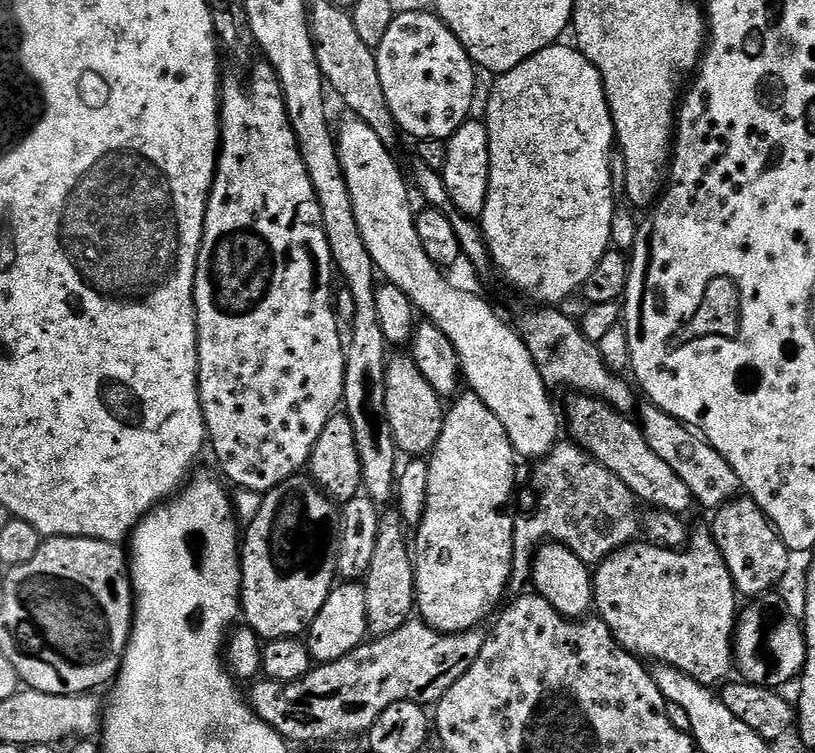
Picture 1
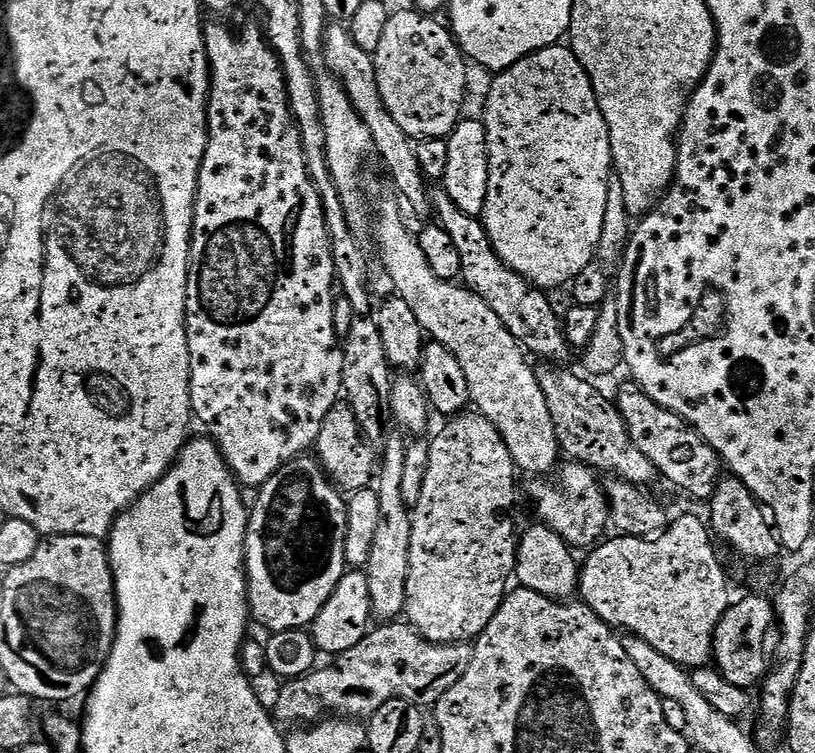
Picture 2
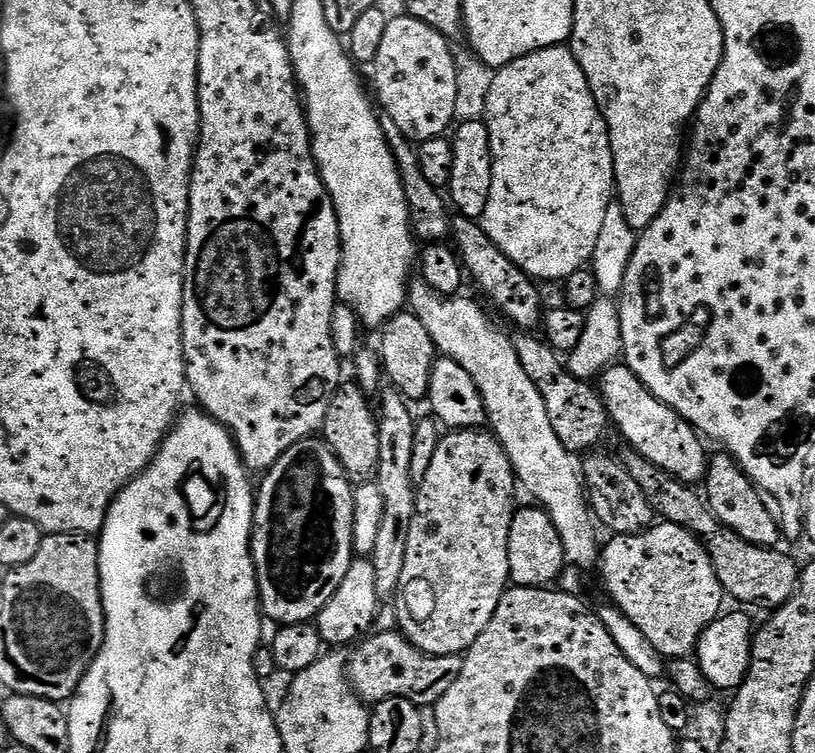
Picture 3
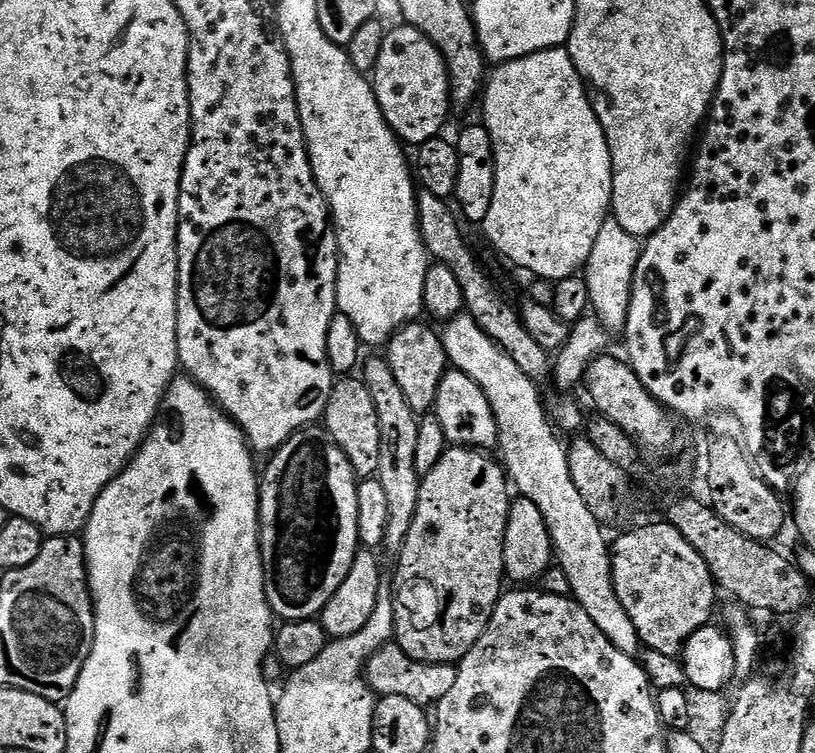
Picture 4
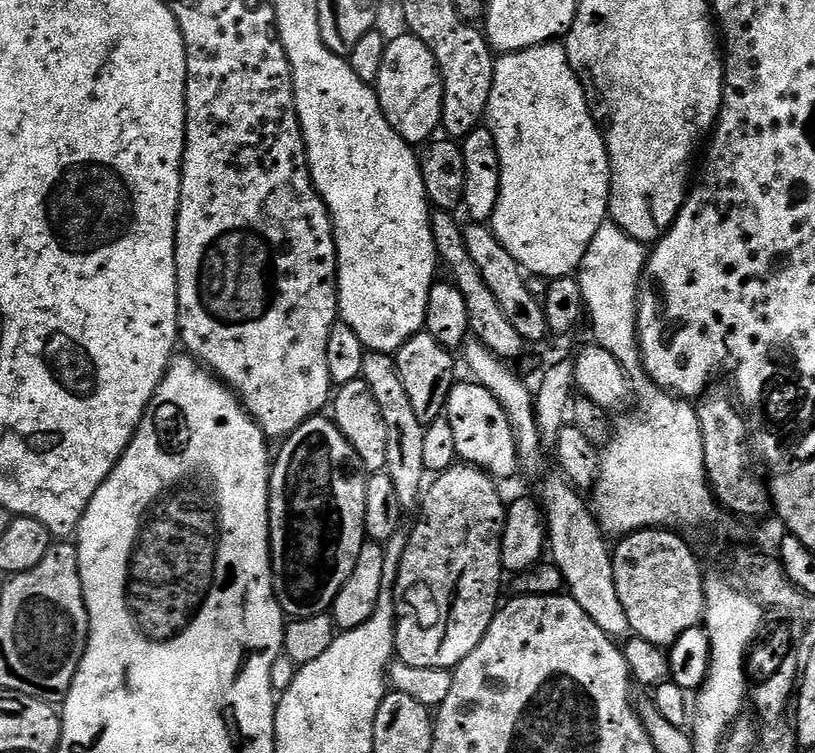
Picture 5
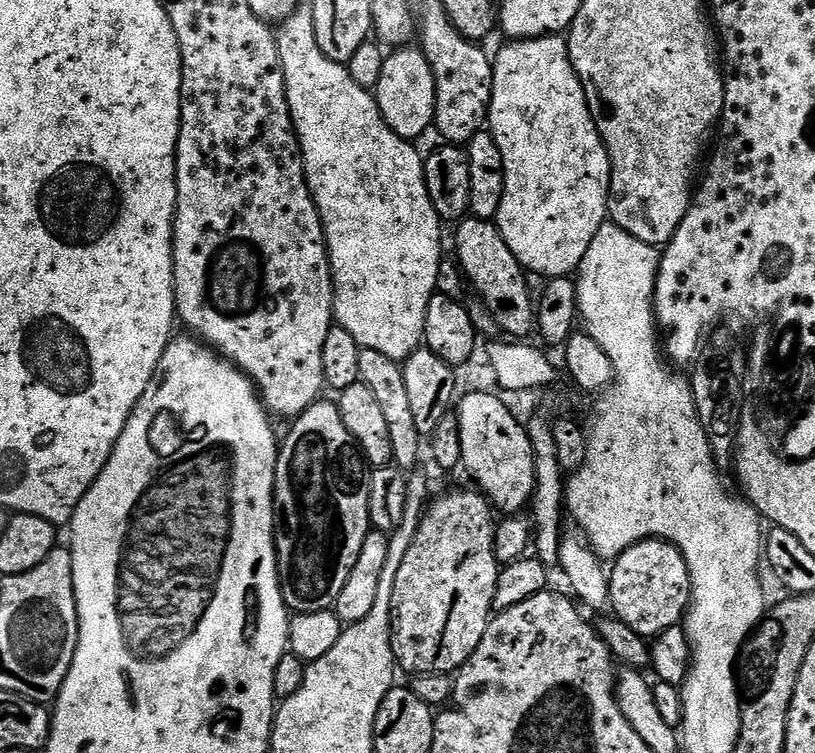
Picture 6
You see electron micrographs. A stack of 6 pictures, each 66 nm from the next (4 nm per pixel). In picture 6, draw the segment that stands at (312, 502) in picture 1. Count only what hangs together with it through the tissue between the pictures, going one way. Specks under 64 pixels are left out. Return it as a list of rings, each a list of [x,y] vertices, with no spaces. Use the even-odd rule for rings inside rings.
[[[321,398],[311,404],[301,416],[291,421],[292,429],[288,437],[283,437],[278,448],[276,458],[276,489],[274,502],[276,503],[276,561],[280,571],[280,589],[284,605],[289,613],[297,612],[326,612],[335,605],[338,594],[342,594],[342,586],[346,586],[346,578],[350,578],[350,570],[354,570],[354,562],[358,562],[358,554],[362,550],[362,542],[366,542],[370,531],[370,475],[369,465],[366,463],[360,447],[354,442],[350,430],[346,430],[346,422],[342,422],[339,403],[332,404],[327,398]]]

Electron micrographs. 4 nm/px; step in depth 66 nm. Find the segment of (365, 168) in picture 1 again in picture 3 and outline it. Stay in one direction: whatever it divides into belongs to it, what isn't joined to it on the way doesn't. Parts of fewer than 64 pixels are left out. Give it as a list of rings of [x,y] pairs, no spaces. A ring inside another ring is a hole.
[[[416,283],[408,290],[410,310],[418,322],[426,326],[430,338],[434,338],[437,353],[458,362],[458,366],[474,378],[474,386],[478,386],[486,406],[490,431],[510,458],[519,487],[523,491],[525,488],[554,522],[558,538],[562,538],[565,561],[571,567],[573,564],[576,568],[595,569],[602,544],[596,541],[598,524],[588,506],[581,469],[577,461],[576,464],[572,461],[575,460],[573,453],[558,442],[558,434],[554,434],[546,414],[546,402],[542,402],[538,386],[534,386],[526,370],[522,370],[522,362],[518,362],[509,333],[499,332],[474,301],[440,296],[429,284]]]

